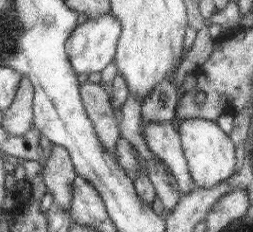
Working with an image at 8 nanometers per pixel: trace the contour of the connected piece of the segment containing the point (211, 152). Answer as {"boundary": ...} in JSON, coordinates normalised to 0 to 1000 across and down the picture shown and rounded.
{"boundary":[[[751,509],[751,517],[711,517],[704,560],[719,578],[727,647],[751,698],[759,759],[791,802],[854,802],[925,759],[933,733],[933,621],[909,578],[893,578],[854,517],[806,517],[806,509]]]}

